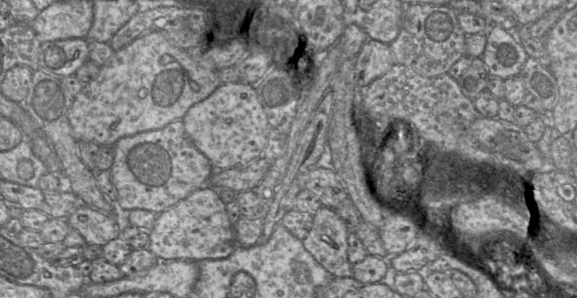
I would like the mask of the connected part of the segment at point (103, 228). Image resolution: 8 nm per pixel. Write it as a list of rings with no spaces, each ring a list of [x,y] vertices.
[[[84,204],[68,217],[68,223],[84,237],[87,245],[104,247],[121,234],[121,225],[112,214]]]

